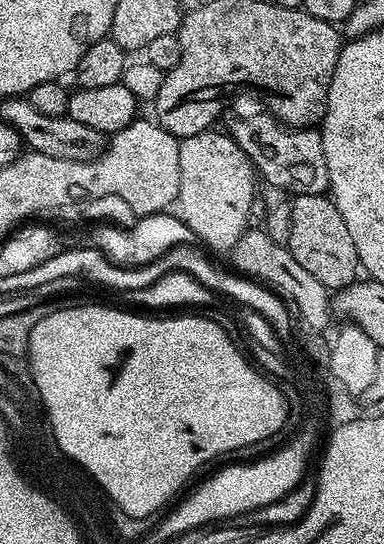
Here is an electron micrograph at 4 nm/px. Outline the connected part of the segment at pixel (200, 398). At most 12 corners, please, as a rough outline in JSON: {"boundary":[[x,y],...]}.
{"boundary":[[46,312],[61,445],[129,509],[281,425],[209,317]]}

